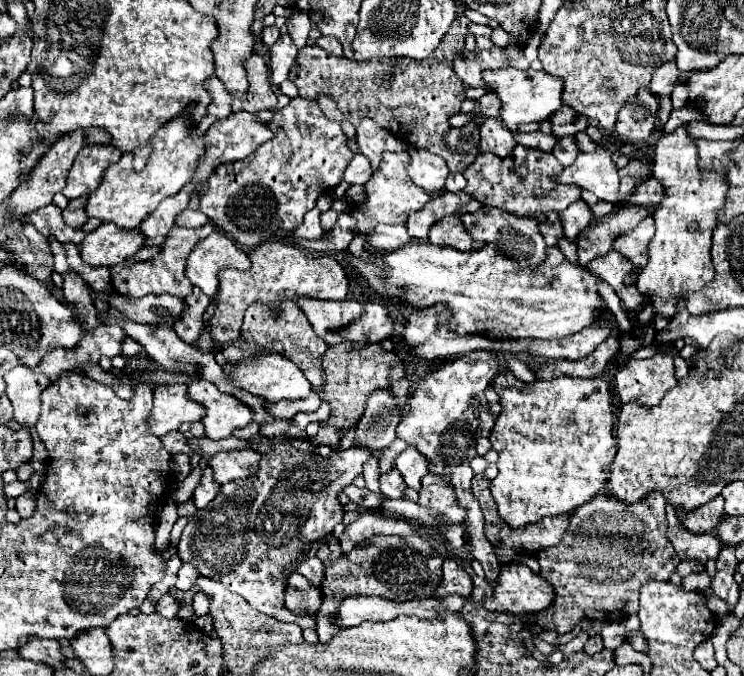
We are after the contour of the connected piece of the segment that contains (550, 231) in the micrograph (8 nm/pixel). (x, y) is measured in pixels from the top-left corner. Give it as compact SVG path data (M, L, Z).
M555 212L545 214L545 222L541 224L541 234L543 234L547 246L557 246L557 238L563 236L563 228L561 228L561 222Z

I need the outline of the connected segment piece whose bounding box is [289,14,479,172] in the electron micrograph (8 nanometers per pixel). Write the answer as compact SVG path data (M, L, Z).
M459 14L457 22L449 28L449 34L441 38L435 54L427 60L409 60L409 58L373 58L367 62L355 62L349 58L337 58L327 54L323 48L305 46L299 50L297 60L291 66L289 80L299 88L301 98L317 100L319 94L335 100L337 108L353 126L357 126L365 116L375 120L381 128L389 130L405 144L427 148L433 154L445 158L451 172L465 172L465 168L477 158L477 148L469 154L457 154L447 150L443 136L449 132L451 124L447 122L451 114L459 112L461 102L465 100L465 84L453 72L453 58L465 46L469 20Z

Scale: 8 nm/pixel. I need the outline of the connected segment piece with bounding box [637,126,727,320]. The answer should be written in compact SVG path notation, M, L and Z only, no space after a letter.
M679 126L673 134L659 138L655 146L653 176L665 186L665 198L657 204L655 236L649 242L649 262L637 278L637 290L645 294L645 302L653 306L655 316L671 320L677 312L677 302L689 292L701 290L713 280L715 268L711 264L711 232L717 224L717 214L725 204L727 182L721 164L715 164L715 172L701 174L697 166L697 148L687 136L685 126Z

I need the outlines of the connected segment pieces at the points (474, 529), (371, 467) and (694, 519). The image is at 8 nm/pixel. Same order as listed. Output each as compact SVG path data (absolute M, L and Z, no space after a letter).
M469 352L457 360L447 362L441 370L429 374L413 396L409 396L407 414L403 416L401 424L397 426L397 438L405 440L409 446L415 446L429 462L429 472L441 478L449 478L449 484L457 490L457 500L461 506L465 506L465 526L467 526L467 542L473 546L473 558L481 562L485 576L489 582L493 582L501 570L501 564L495 556L495 548L487 542L483 534L483 512L479 508L477 498L471 492L471 478L473 470L469 462L477 456L475 450L475 438L477 438L477 426L479 420L475 418L475 412L479 410L479 404L483 400L485 388L493 382L493 378L499 374L499 362L489 362L487 368L481 368L481 362L477 362L477 354Z
M371 456L363 466L363 478L367 478L367 488L379 490L377 476L379 476L379 460L377 460L377 456Z
M717 496L717 500L707 502L705 506L701 506L699 510L693 512L683 512L681 514L681 524L685 526L685 530L693 532L693 534L705 534L705 532L713 532L715 526L723 520L723 498Z

